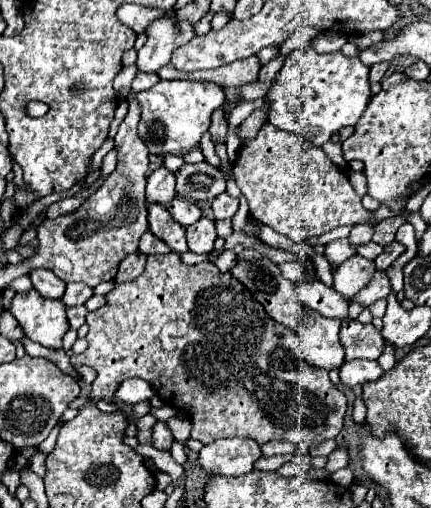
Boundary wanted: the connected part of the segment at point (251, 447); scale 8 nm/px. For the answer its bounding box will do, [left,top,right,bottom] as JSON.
[200,439,260,475]

